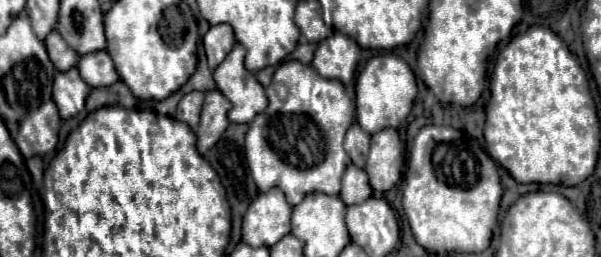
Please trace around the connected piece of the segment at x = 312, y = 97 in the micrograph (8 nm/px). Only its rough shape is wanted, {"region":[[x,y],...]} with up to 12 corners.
{"region":[[281,63],[289,97],[259,113],[245,155],[289,205],[339,195],[355,105],[311,65]]}

